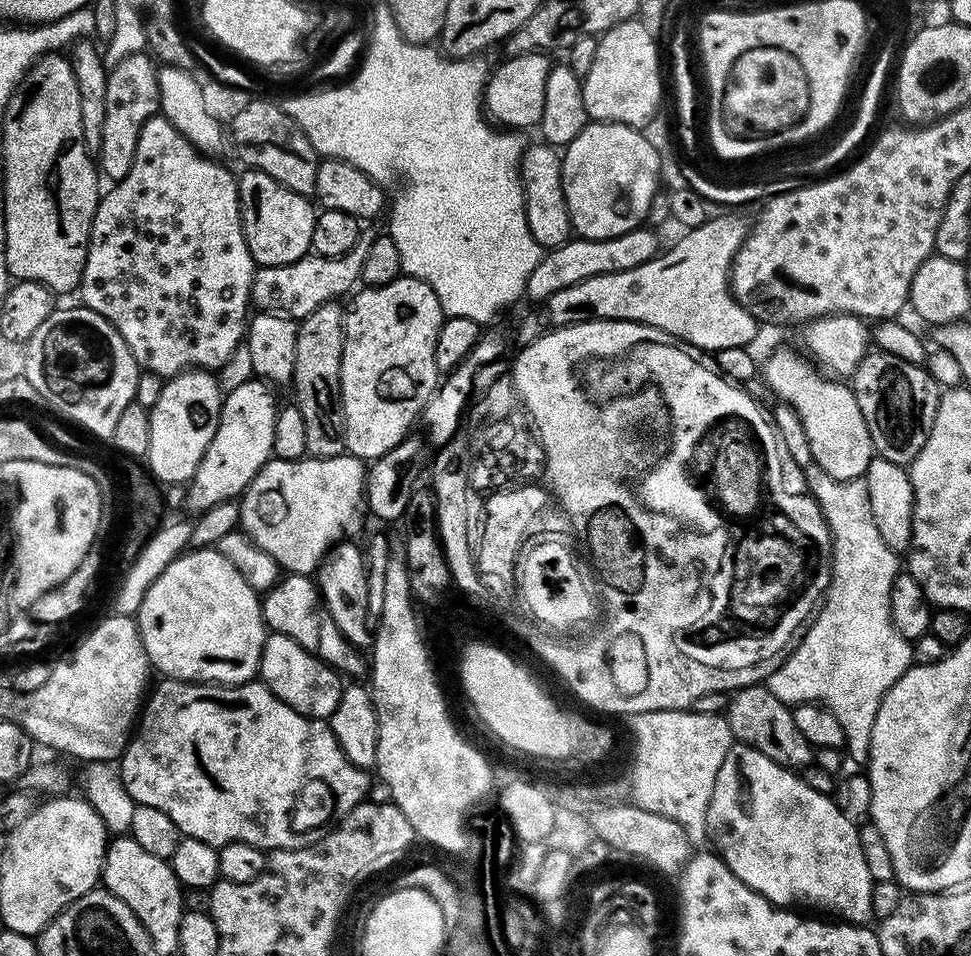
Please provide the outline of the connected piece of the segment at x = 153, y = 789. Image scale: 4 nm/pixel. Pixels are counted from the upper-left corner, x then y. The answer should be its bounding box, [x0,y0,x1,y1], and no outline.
[118,678,369,850]

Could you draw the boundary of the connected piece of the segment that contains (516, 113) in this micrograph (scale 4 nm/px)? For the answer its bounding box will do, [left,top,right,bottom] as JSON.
[483,51,550,130]

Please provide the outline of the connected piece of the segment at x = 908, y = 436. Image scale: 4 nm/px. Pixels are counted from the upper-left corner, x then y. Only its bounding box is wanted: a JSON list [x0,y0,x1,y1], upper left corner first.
[850,350,942,466]

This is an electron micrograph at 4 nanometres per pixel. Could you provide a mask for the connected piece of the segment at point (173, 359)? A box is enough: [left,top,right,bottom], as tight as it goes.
[79,115,254,378]

